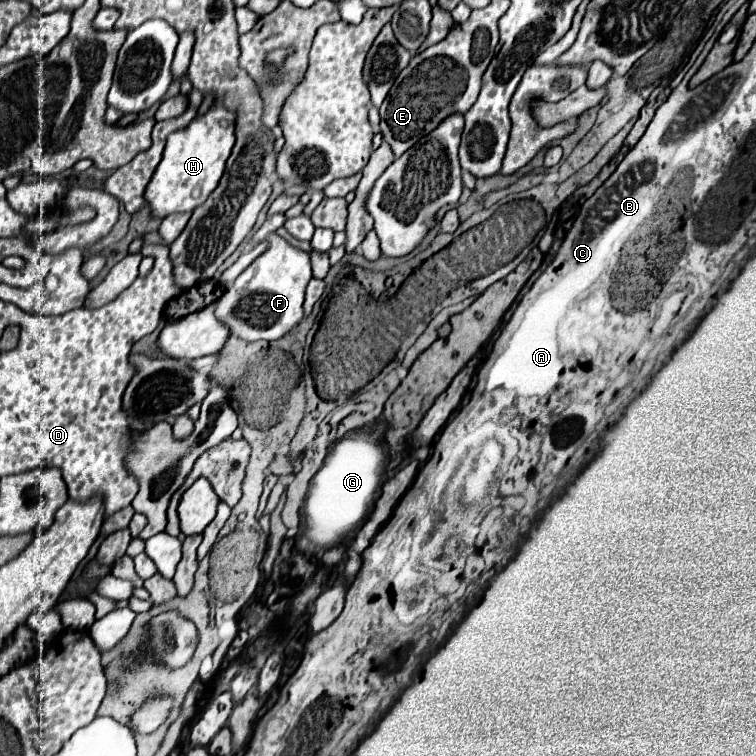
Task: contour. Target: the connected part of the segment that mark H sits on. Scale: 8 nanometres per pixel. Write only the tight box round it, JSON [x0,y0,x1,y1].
[146,102,236,218]

